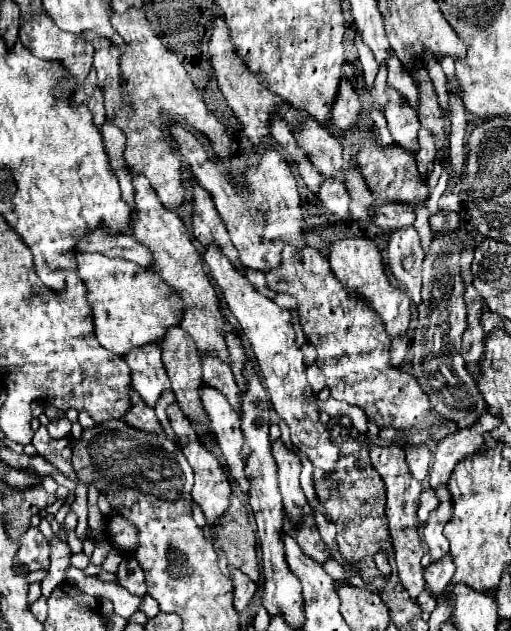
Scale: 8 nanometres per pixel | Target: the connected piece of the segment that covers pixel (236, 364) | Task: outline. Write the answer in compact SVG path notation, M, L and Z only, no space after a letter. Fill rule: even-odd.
M223 333L227 339L227 351L229 351L229 365L233 375L241 375L243 373L243 363L245 363L245 351L239 343L239 339L235 337L235 333Z

